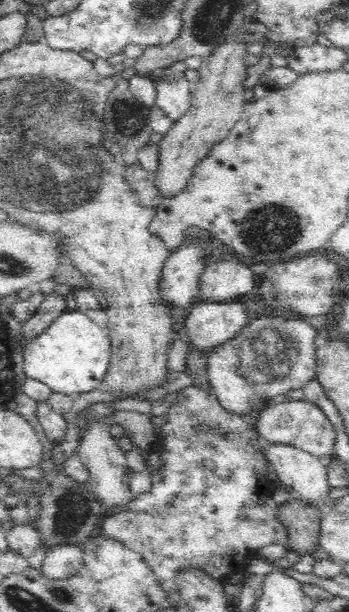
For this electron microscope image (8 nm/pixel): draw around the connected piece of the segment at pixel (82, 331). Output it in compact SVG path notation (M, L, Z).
M64 311L45 333L39 334L25 349L23 354L23 371L26 377L46 383L54 392L72 394L75 397L100 387L107 367L110 364L111 338L108 331L103 330L99 324L93 322L91 317L79 311Z

